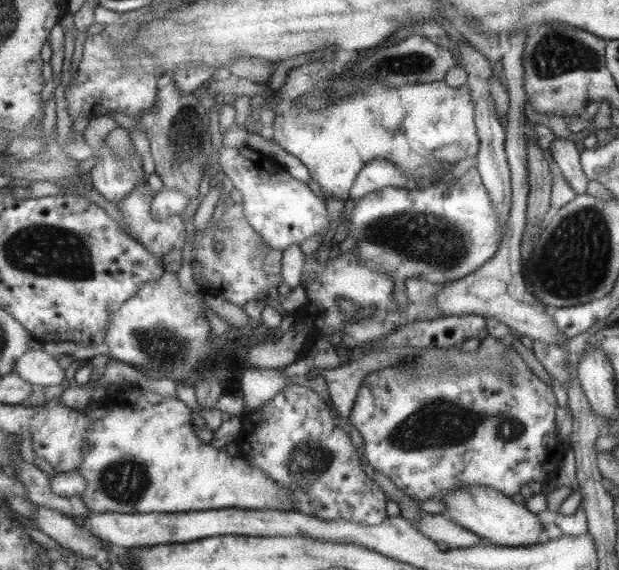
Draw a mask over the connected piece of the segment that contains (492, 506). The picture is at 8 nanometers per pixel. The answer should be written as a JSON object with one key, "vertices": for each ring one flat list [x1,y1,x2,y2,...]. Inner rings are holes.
{"vertices":[[457,487,449,491,441,502,445,505,445,515,448,518,492,546,529,547,537,543,540,531,543,530,538,514,532,513,524,504,514,503,509,496,489,487]]}

